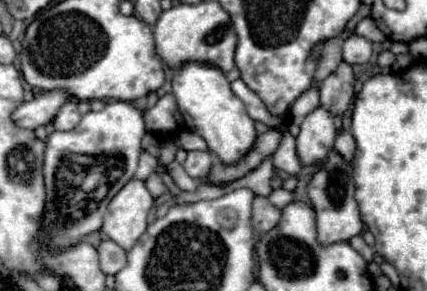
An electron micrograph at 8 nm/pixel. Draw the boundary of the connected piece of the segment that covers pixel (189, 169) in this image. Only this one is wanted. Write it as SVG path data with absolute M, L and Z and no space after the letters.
M203 150L203 152L189 152L187 154L187 160L183 164L185 172L191 176L191 178L205 178L209 176L209 170L213 166L213 156L209 150Z

